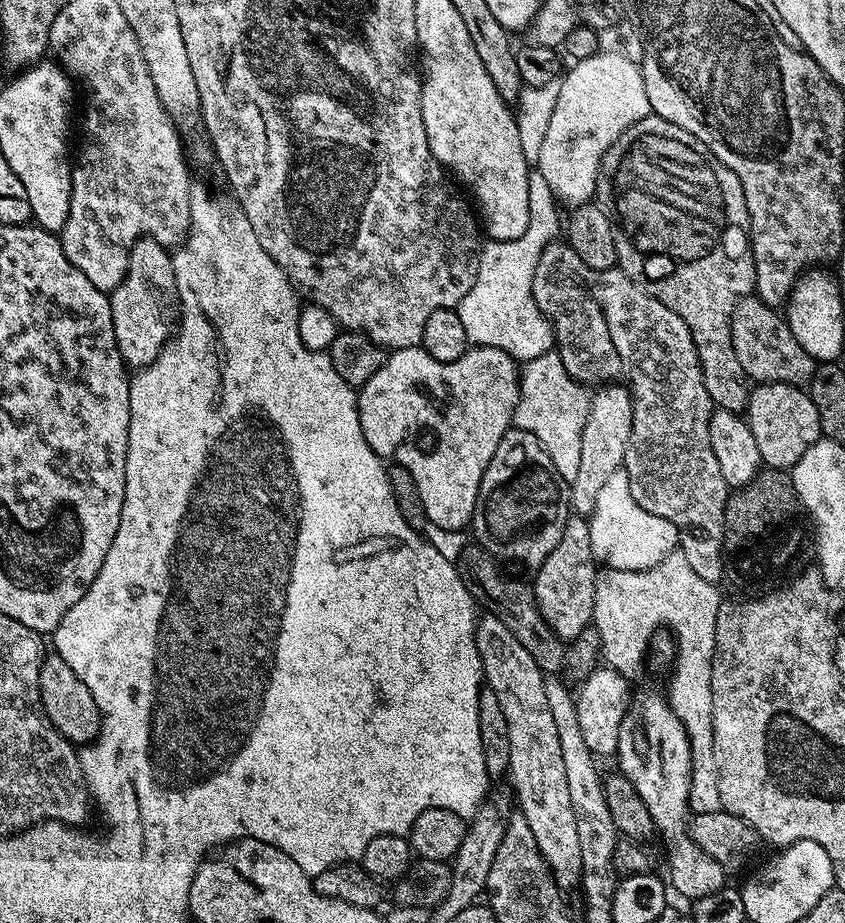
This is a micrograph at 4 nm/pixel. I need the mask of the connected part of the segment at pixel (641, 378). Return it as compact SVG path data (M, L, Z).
M553 242L546 246L546 250L542 250L542 258L538 258L538 266L534 270L532 297L534 302L538 302L538 308L542 310L544 317L552 324L555 351L560 353L562 364L576 380L581 382L589 382L588 380L616 382L621 379L620 375L628 376L627 383L630 385L633 399L632 429L630 430L630 442L626 446L622 471L630 478L630 494L634 494L634 502L638 502L638 506L642 506L642 510L650 510L650 514L658 514L658 518L666 518L666 522L674 522L676 528L684 530L680 533L678 548L686 554L687 561L690 562L690 566L699 577L704 578L706 582L719 585L721 583L720 575L726 572L724 507L728 501L730 489L728 483L722 478L722 470L718 470L718 458L714 458L714 450L710 450L710 430L708 427L714 405L710 394L706 394L706 382L702 378L698 354L686 322L682 322L682 318L678 318L678 314L674 314L674 310L662 306L662 302L658 302L658 298L646 294L646 290L637 286L629 276L620 271L619 267L607 268L599 272L586 266L586 262L582 262L582 258L578 258L578 254L574 254L574 250L566 242Z

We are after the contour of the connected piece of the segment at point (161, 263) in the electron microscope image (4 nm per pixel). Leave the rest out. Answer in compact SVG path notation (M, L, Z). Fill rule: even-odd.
M141 238L136 241L128 255L128 269L124 271L124 281L113 288L110 293L112 301L112 317L114 318L114 338L118 342L120 357L129 369L139 370L152 364L154 358L163 350L165 344L174 335L174 325L178 320L178 297L176 295L176 279L169 249L157 240Z

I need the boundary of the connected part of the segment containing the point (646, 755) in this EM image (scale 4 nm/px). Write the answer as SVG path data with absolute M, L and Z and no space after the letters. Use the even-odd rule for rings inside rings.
M640 692L631 697L628 713L624 715L620 727L615 759L620 760L619 771L630 778L630 786L638 790L638 798L646 802L652 820L656 823L658 836L668 840L667 879L670 881L671 891L676 891L678 895L685 896L685 901L691 902L706 898L706 894L714 894L714 890L725 887L726 873L689 835L691 744L683 722L675 716L667 699L661 693L660 696L656 692Z

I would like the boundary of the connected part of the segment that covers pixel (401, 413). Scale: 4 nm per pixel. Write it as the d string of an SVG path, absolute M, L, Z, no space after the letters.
M422 346L415 348L397 348L385 359L382 370L370 378L358 389L356 405L360 415L362 434L377 456L385 462L401 464L410 470L414 482L418 486L418 495L422 497L422 506L426 506L428 523L434 526L442 526L442 530L464 530L472 523L472 515L476 509L476 499L480 483L484 477L486 466L490 466L490 458L494 458L494 450L498 450L498 442L513 427L518 398L520 397L520 374L522 368L513 356L506 354L506 350L498 350L494 346L472 346L462 354L462 358L454 358L454 362L438 362L438 358L430 358L430 354Z

